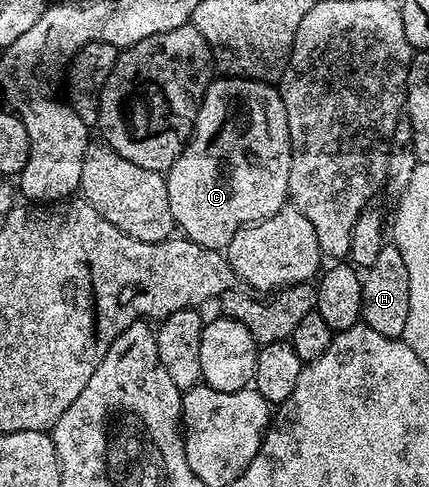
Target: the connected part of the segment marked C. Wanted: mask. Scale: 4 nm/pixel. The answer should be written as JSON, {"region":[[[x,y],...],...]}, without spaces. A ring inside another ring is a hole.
{"region":[[[224,76],[224,96],[220,96],[220,90],[207,90],[203,91],[202,97],[199,99],[198,105],[194,110],[194,120],[204,120],[204,122],[214,122],[214,120],[230,120],[230,116],[232,116],[232,112],[240,112],[238,114],[238,118],[236,118],[236,122],[230,126],[226,126],[226,132],[222,132],[222,140],[218,138],[212,146],[202,146],[202,148],[198,148],[198,144],[194,144],[191,141],[185,145],[184,149],[180,151],[180,155],[176,157],[172,161],[172,165],[168,167],[166,171],[166,181],[168,184],[168,199],[170,200],[170,212],[172,213],[172,221],[175,223],[177,227],[180,226],[182,229],[183,237],[190,239],[191,242],[197,242],[200,239],[200,230],[206,230],[206,234],[208,236],[216,236],[216,240],[218,240],[218,236],[222,238],[222,240],[230,241],[234,236],[234,232],[238,232],[242,227],[248,226],[252,222],[260,222],[263,218],[269,218],[270,216],[274,216],[274,212],[278,212],[285,206],[288,202],[288,159],[290,157],[289,151],[286,149],[286,142],[283,137],[280,138],[272,138],[272,126],[268,123],[268,106],[277,106],[281,105],[280,101],[280,90],[277,87],[272,86],[263,86],[265,83],[260,80],[253,80],[247,76],[242,76],[242,92],[240,92],[240,96],[236,98],[236,100],[230,100],[228,102],[228,76]],[[238,126],[244,126],[244,132],[236,132],[238,130]]]}

